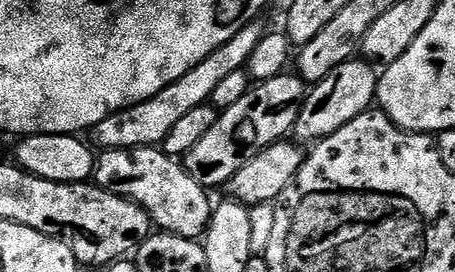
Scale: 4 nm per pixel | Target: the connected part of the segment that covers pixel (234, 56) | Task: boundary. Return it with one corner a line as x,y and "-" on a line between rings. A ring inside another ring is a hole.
259,23
247,25
241,31
237,31
237,35
233,35
233,39
229,39
229,43
217,47
217,51
213,51
213,55
209,55
209,59
197,63
197,67
193,67
193,71
181,75
181,79
177,83
165,87
165,91
153,95
153,99
131,105
128,109
122,109
101,119
101,123
97,123
93,130
96,141
94,144
100,150
145,149
162,146
169,131
173,131
173,127
177,127
177,122
184,115
189,115
189,111
193,111
193,107
210,102
213,91
217,91
217,86
221,84
221,79
227,78
233,71
246,66
249,55
253,55
257,43
261,43
264,32
264,26
259,26

